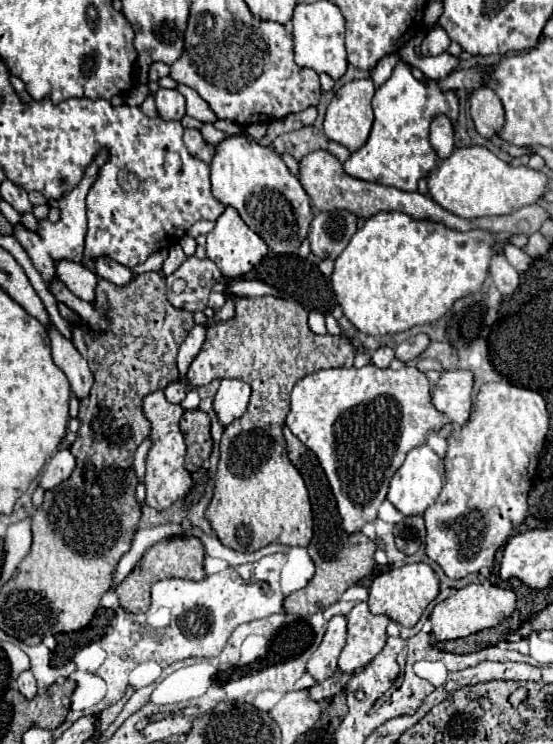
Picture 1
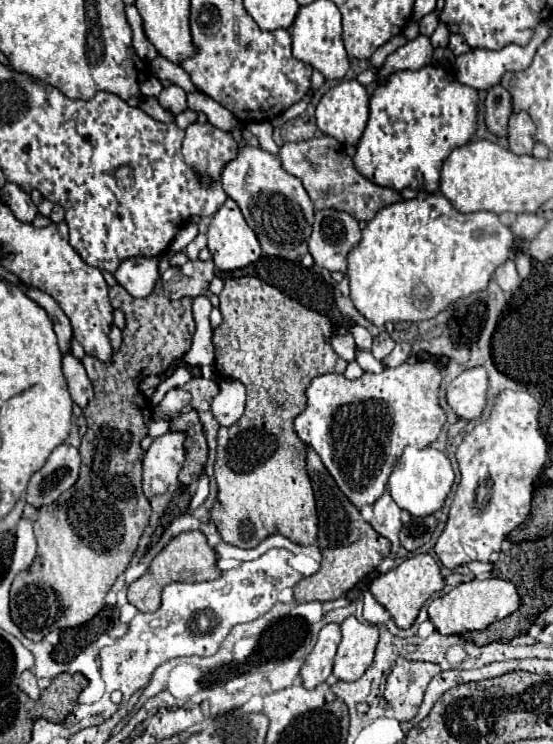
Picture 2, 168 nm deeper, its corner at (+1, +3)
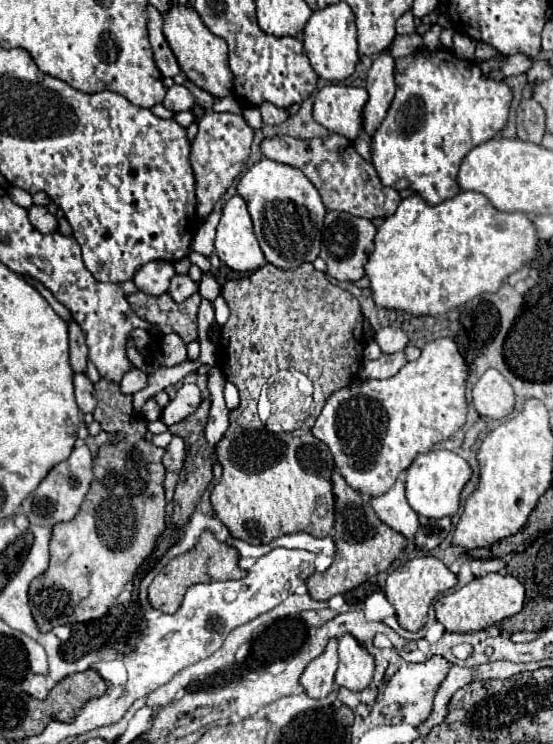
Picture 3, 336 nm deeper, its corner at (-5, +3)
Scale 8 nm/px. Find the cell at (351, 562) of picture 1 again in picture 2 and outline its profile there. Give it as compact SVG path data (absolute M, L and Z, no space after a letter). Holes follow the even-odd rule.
M311 449L307 455L307 471L313 483L315 491L315 501L317 501L317 515L319 515L319 537L317 545L323 553L321 569L311 575L301 579L293 591L295 591L295 601L297 603L307 603L307 601L331 601L347 593L357 581L361 581L367 573L371 573L383 557L389 555L391 545L381 537L359 513L359 509L337 489L337 483L321 463L319 455Z

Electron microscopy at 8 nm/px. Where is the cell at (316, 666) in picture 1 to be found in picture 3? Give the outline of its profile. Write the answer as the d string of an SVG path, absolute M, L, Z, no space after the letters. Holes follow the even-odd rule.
M331 637L325 651L315 657L301 675L301 685L305 693L313 699L327 697L335 685L335 671L337 671L337 639Z

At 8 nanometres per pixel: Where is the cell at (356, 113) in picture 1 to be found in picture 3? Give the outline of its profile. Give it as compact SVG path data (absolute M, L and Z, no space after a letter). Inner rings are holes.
M341 83L325 85L317 93L313 119L331 133L355 141L363 131L363 109L367 99L369 95L363 87L351 87Z

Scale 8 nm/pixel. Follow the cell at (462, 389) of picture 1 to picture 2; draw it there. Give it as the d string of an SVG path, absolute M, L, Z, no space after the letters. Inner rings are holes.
M485 367L463 371L447 389L447 403L461 419L479 419L487 405L489 377Z

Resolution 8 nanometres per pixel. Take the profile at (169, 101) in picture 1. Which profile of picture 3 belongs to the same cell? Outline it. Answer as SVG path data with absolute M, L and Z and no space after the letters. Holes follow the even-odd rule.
M173 85L171 89L167 89L167 95L163 99L163 107L173 111L173 113L179 113L179 111L189 111L195 103L195 97L191 95L191 91L183 85Z

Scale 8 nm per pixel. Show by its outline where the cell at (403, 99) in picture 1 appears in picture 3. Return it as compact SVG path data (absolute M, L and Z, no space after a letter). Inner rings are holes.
M419 49L409 57L397 59L395 81L395 99L387 111L387 117L371 137L371 163L377 169L377 175L383 185L393 187L397 191L413 189L429 205L439 205L441 201L451 199L459 193L459 185L455 179L461 159L473 147L493 139L505 127L513 93L503 81L481 77L479 67L473 61L455 57L451 49Z

